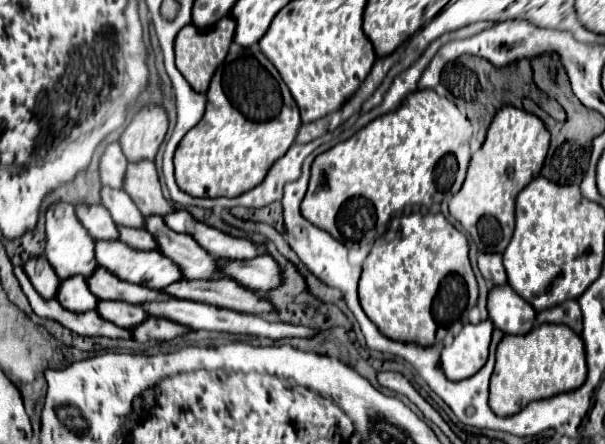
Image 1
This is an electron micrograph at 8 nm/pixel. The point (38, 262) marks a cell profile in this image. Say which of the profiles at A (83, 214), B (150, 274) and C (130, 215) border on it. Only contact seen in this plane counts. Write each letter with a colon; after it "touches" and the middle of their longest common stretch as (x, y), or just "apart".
A: apart
B: apart
C: apart

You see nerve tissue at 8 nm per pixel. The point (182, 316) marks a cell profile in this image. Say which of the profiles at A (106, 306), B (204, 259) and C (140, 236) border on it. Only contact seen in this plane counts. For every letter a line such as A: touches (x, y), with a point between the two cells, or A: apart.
A: touches (143, 310)
B: apart
C: apart

